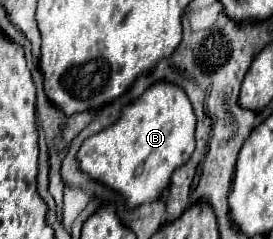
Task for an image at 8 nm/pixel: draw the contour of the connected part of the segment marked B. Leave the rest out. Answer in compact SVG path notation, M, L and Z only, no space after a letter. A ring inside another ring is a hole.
M161 81L127 105L117 123L89 137L81 145L81 169L93 179L119 191L125 197L127 207L143 205L163 195L169 187L171 173L189 161L195 149L193 133L195 115L187 95L177 85Z

